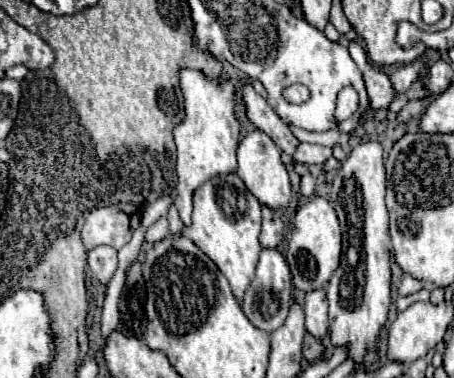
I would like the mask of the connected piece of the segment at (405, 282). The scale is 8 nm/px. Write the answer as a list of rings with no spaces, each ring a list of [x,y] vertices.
[[[404,275],[400,285],[398,285],[398,295],[406,297],[406,295],[412,295],[412,293],[418,293],[422,287],[424,287],[422,281],[418,281],[418,279],[410,277],[410,275]]]

